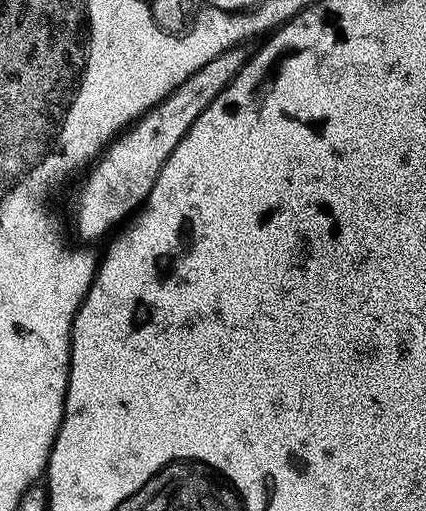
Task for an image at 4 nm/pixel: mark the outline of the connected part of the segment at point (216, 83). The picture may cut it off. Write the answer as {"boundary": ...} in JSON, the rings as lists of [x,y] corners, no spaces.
{"boundary":[[[244,45],[232,46],[227,48],[227,52],[219,52],[215,60],[200,66],[160,104],[149,109],[132,126],[122,130],[105,147],[101,157],[88,167],[84,175],[85,183],[77,194],[77,211],[73,214],[77,221],[77,234],[85,241],[82,243],[93,244],[89,242],[103,237],[112,226],[120,227],[144,203],[163,164],[167,164],[171,152],[175,152],[179,140],[183,140],[207,104],[211,104],[211,100],[215,100],[215,96],[219,96],[219,92],[223,92],[223,88],[227,88],[227,84],[231,84],[233,77],[243,68],[247,57],[245,49]]]}

